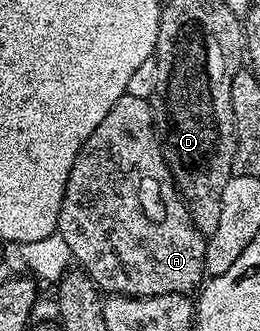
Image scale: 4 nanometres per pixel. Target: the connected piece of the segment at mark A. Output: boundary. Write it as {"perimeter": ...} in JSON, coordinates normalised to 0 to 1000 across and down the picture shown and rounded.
{"perimeter":[[[473,284],[438,326],[423,326],[408,363],[392,363],[392,375],[346,399],[269,508],[215,692],[238,725],[269,737],[281,782],[323,801],[312,804],[319,825],[346,831],[404,891],[573,900],[723,888],[788,849],[792,713],[738,680],[723,625],[646,511],[646,486],[631,477],[577,341],[573,299]]]}

